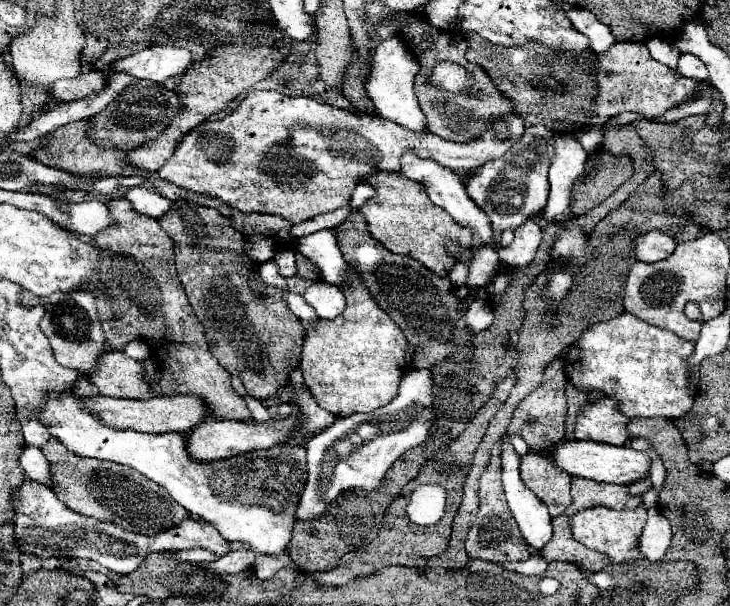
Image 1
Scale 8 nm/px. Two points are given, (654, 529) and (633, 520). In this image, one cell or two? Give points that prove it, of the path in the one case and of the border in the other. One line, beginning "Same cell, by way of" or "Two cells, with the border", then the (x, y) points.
Two cells, with the border (643, 560), (643, 556), (641, 556), (640, 550), (637, 550), (637, 544), (642, 529), (644, 528), (644, 525), (647, 521), (647, 509)

